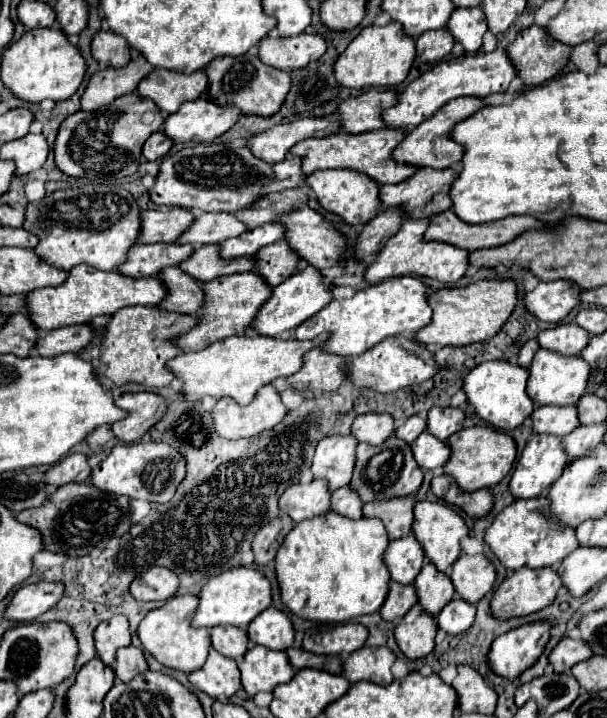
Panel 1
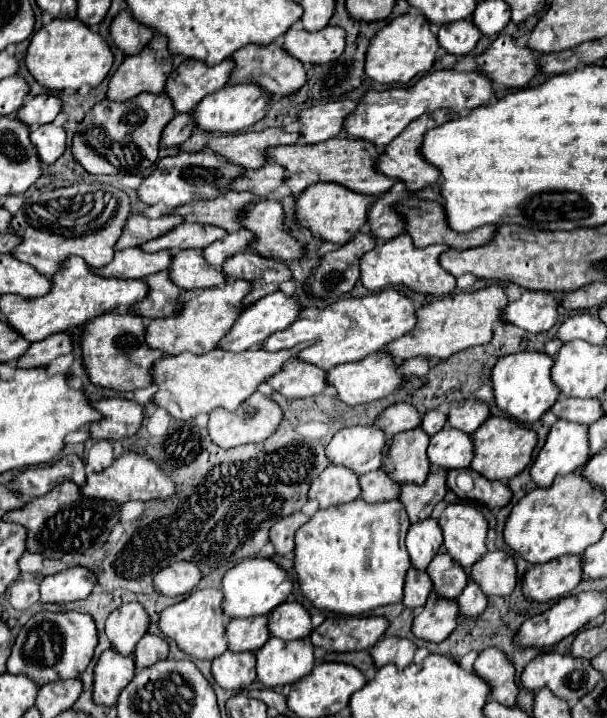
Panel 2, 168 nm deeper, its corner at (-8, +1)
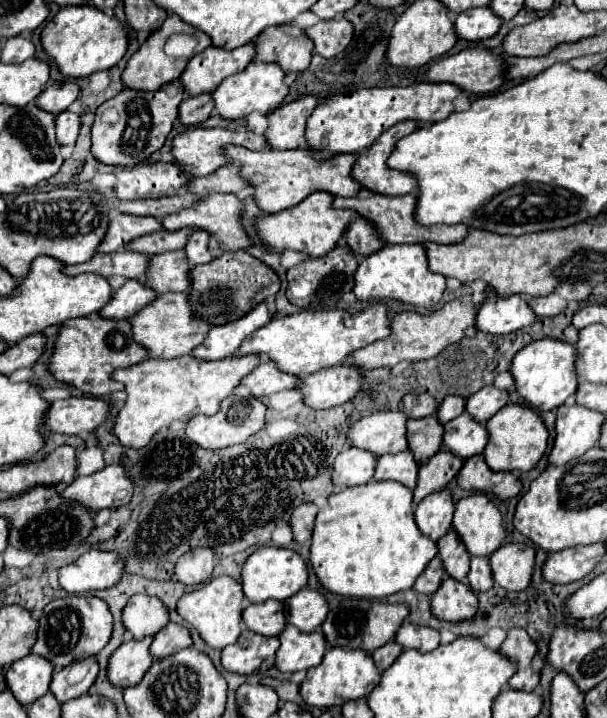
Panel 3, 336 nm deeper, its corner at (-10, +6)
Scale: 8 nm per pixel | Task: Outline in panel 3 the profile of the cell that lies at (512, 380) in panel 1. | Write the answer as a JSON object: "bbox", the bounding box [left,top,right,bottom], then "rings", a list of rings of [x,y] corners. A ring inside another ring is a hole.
{"bbox":[511,338,579,412],"rings":[[[543,338],[527,344],[515,354],[511,364],[511,374],[517,382],[517,392],[527,400],[527,404],[537,412],[547,412],[561,406],[571,394],[577,392],[579,378],[575,376],[575,346],[565,340]]]}

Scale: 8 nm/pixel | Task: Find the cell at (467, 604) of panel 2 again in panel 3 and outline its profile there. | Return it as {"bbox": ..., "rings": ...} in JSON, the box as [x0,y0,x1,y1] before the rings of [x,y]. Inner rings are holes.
{"bbox":[467,556,495,592],"rings":[[[475,556],[471,560],[471,572],[469,572],[467,580],[469,580],[469,586],[475,592],[485,592],[495,584],[495,580],[491,576],[491,566],[489,566],[487,556]]]}

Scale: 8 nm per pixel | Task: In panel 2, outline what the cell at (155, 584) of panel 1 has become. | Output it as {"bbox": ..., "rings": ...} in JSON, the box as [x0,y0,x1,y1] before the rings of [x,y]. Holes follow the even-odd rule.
{"bbox":[153,561,201,597],"rings":[[[181,561],[181,563],[173,563],[165,569],[161,569],[157,573],[153,585],[161,595],[179,597],[179,595],[191,593],[197,587],[199,579],[201,579],[199,567],[189,561]]]}

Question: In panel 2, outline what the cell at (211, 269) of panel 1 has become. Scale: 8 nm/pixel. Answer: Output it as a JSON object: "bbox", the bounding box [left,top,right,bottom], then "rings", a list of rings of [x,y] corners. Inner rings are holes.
{"bbox":[169,249,227,291],"rings":[[[185,249],[173,253],[169,275],[173,283],[185,291],[199,287],[219,287],[227,283],[227,277],[221,269],[213,269],[213,265],[201,259],[201,249]]]}

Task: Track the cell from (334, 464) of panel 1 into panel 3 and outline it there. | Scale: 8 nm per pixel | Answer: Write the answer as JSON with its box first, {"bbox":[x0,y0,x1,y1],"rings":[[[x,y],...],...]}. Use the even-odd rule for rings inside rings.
{"bbox":[349,412,407,456],"rings":[[[375,412],[355,422],[349,430],[349,440],[357,448],[365,448],[377,456],[401,452],[407,448],[407,416],[397,412]]]}

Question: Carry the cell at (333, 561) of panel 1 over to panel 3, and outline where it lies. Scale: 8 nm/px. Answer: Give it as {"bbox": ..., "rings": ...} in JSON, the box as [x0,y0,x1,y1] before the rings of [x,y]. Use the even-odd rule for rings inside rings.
{"bbox":[311,480,437,600],"rings":[[[395,480],[367,482],[355,488],[347,488],[327,498],[327,506],[319,510],[313,530],[311,564],[319,582],[333,594],[379,600],[399,590],[409,590],[423,568],[437,556],[437,544],[423,536],[413,516],[413,492]]]}

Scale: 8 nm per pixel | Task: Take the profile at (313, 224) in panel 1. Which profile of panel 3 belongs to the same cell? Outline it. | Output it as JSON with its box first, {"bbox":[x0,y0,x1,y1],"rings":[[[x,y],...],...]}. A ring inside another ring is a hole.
{"bbox":[161,194,249,252],"rings":[[[211,194],[211,196],[205,196],[205,198],[197,200],[189,208],[183,208],[175,214],[163,216],[161,226],[167,232],[175,232],[175,230],[181,230],[181,228],[207,230],[211,252],[243,250],[243,248],[249,246],[249,240],[247,240],[247,234],[243,232],[243,228],[239,226],[239,208],[241,208],[241,200],[235,194]]]}

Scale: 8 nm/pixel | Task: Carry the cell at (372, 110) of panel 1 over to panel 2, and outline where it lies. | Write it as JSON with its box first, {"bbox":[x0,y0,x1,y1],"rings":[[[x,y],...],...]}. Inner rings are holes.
{"bbox":[299,101,357,143],"rings":[[[335,101],[335,103],[323,103],[311,109],[305,109],[299,113],[299,119],[303,123],[301,135],[305,143],[321,143],[327,139],[333,139],[343,133],[345,127],[345,117],[353,107],[357,107],[357,101]]]}

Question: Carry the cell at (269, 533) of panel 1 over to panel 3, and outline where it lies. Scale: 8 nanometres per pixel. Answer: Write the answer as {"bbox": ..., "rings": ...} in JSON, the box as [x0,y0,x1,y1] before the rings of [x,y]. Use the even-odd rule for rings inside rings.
{"bbox":[291,504,319,544],"rings":[[[301,504],[299,508],[295,508],[295,512],[291,516],[291,526],[293,526],[295,540],[299,544],[303,544],[305,540],[311,538],[317,512],[319,512],[319,508],[315,504]]]}

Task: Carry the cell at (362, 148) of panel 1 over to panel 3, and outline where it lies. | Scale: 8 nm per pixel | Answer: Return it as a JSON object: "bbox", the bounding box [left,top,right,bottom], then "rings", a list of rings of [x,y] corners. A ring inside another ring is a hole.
{"bbox":[223,146,361,214],"rings":[[[227,146],[223,148],[227,152],[227,158],[237,162],[241,166],[241,176],[247,180],[247,184],[255,190],[253,198],[261,212],[275,214],[281,210],[289,210],[303,202],[313,192],[329,192],[333,196],[355,196],[361,186],[351,180],[351,168],[357,160],[355,154],[343,154],[333,156],[331,160],[315,160],[313,154],[307,150],[261,150],[253,152],[239,146]]]}

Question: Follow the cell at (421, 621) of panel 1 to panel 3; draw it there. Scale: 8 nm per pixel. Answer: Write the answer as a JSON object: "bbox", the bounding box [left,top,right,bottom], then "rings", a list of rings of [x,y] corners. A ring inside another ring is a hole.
{"bbox":[433,578,479,620],"rings":[[[445,578],[441,588],[433,596],[433,616],[441,620],[467,620],[475,616],[475,610],[479,608],[479,598],[471,588],[467,588],[465,582],[459,582],[455,578]]]}

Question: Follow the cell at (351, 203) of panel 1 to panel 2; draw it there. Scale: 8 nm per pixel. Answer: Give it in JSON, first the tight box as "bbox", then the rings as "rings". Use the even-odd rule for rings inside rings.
{"bbox":[297,183,377,243],"rings":[[[317,183],[297,197],[297,219],[303,227],[309,227],[315,235],[325,241],[347,243],[365,225],[365,213],[369,211],[369,205],[373,205],[373,201],[377,201],[377,197],[349,193],[349,189],[341,189],[341,185]]]}

